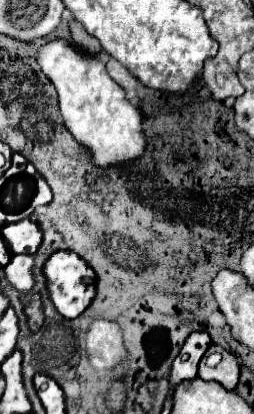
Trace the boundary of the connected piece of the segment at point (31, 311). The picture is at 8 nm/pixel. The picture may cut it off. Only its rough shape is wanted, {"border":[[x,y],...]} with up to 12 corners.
{"border":[[34,290],[22,294],[30,330],[44,322],[42,298]]}

